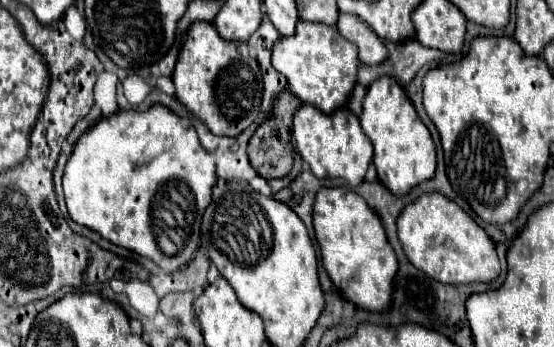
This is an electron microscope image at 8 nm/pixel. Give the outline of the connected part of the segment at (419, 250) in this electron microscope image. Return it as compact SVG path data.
M438 192L420 196L398 218L398 238L408 260L442 284L492 282L500 276L500 262L488 234L452 200Z

